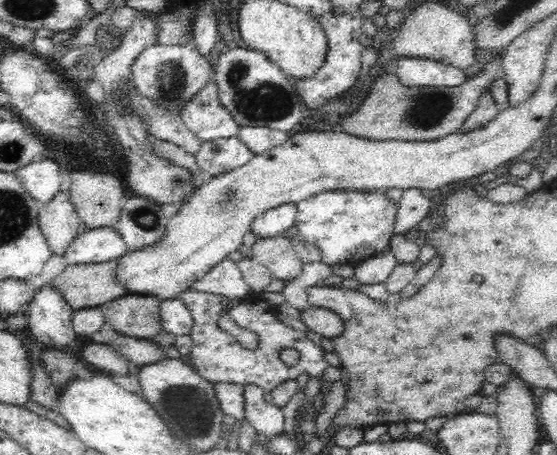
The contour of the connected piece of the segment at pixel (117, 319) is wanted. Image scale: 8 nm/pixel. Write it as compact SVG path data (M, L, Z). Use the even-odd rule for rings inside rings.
M128 293L99 307L105 322L114 326L116 333L136 339L152 339L162 332L160 303L154 295Z

